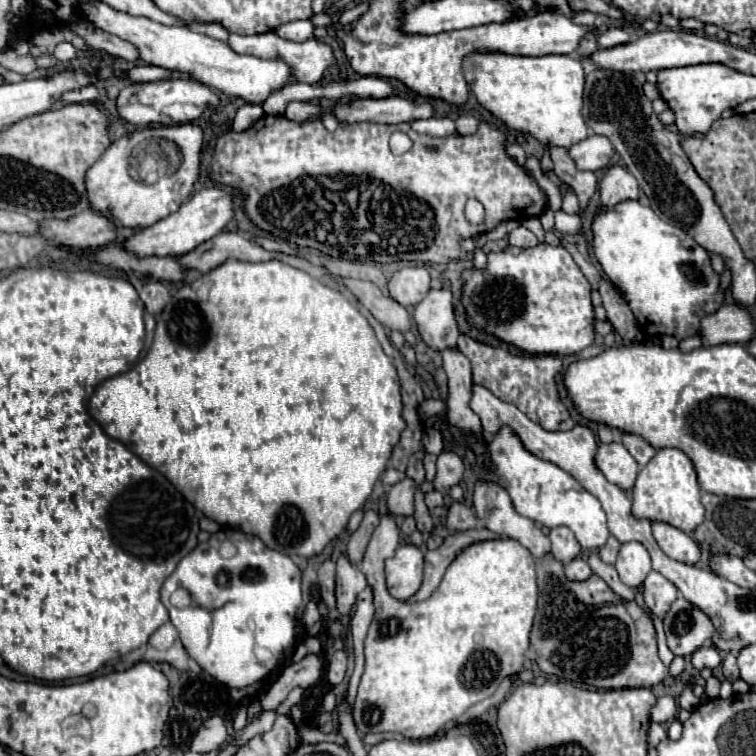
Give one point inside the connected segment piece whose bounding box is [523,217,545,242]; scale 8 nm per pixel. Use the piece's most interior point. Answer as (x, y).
(533, 224)

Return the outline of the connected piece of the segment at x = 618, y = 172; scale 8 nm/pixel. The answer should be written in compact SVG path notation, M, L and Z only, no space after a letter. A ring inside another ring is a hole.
M613 165L607 169L607 173L599 183L599 191L601 191L601 203L607 207L615 207L619 201L639 197L637 179L623 165Z

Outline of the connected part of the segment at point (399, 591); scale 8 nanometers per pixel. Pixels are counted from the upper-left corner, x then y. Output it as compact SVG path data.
M403 543L395 555L385 561L387 589L395 599L411 599L423 581L423 551Z

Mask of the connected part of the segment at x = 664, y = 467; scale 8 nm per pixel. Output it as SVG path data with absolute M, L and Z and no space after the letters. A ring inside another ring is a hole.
M659 449L657 455L639 471L633 487L633 517L663 521L685 533L693 533L705 519L699 499L697 473L691 459L679 449Z

